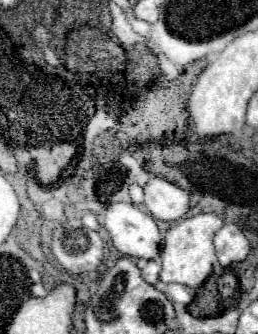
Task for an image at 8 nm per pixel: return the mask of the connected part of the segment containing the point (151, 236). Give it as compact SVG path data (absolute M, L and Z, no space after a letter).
M109 203L103 225L113 239L113 245L129 257L155 259L159 257L161 233L149 213L133 203Z

